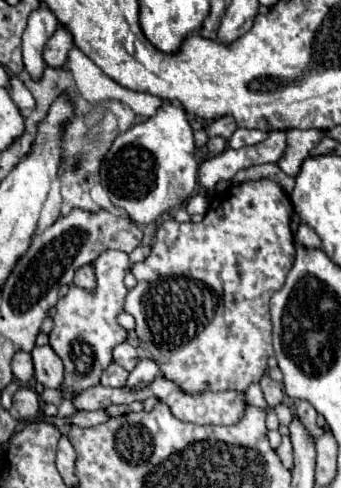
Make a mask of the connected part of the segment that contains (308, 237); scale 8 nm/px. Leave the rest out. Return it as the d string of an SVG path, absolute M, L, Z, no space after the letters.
M302 223L300 229L298 229L296 241L302 243L302 245L306 245L306 247L320 247L320 237L316 235L316 231L314 231L312 227L308 227L308 225L304 225L304 223Z

